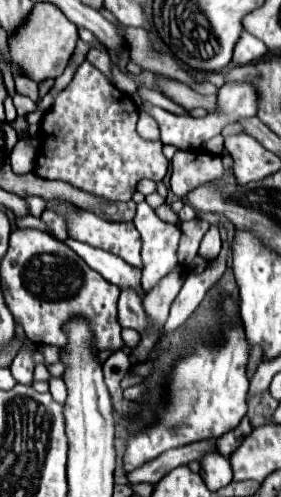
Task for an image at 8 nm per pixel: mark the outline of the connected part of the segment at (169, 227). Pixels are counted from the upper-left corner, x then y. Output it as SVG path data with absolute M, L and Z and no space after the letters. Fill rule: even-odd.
M147 202L137 204L137 216L133 224L139 230L143 242L141 286L145 292L151 292L167 274L171 274L179 266L177 226L159 220L159 216L149 208Z

